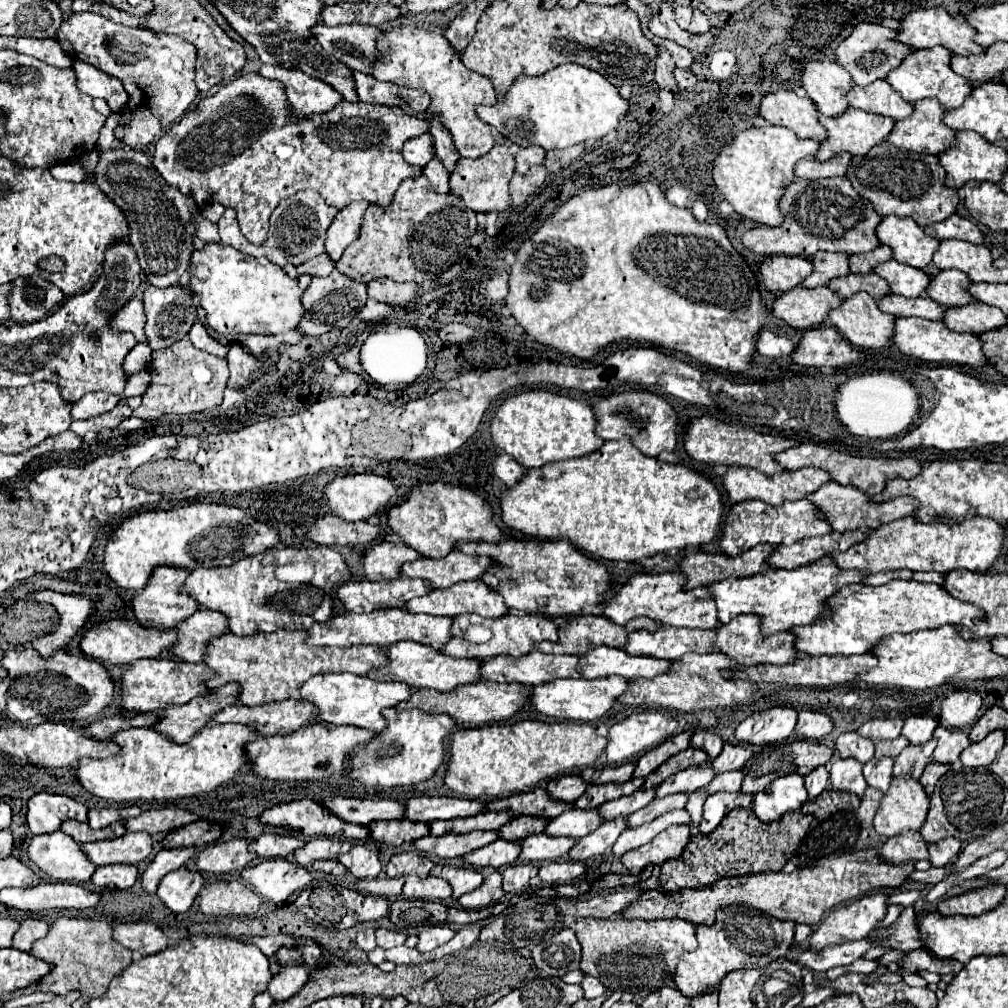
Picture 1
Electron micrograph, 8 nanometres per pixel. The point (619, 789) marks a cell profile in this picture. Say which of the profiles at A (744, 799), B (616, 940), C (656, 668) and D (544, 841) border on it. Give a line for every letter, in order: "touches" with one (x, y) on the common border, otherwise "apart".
A: apart
B: apart
C: apart
D: apart

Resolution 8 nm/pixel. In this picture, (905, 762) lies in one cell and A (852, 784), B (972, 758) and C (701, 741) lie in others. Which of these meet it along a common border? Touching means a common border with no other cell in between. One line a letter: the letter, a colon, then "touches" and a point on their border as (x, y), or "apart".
A: apart
B: apart
C: apart

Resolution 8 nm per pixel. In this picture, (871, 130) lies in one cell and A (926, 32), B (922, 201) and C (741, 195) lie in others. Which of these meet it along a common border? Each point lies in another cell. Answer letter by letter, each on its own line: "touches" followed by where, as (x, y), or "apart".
A: apart
B: touches (868, 150)
C: touches (817, 150)

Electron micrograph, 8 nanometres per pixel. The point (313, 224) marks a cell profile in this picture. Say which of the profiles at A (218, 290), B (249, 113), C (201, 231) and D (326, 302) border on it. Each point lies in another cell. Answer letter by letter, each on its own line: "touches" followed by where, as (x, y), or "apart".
A: touches (249, 254)
B: touches (273, 211)
C: touches (218, 231)
D: apart

